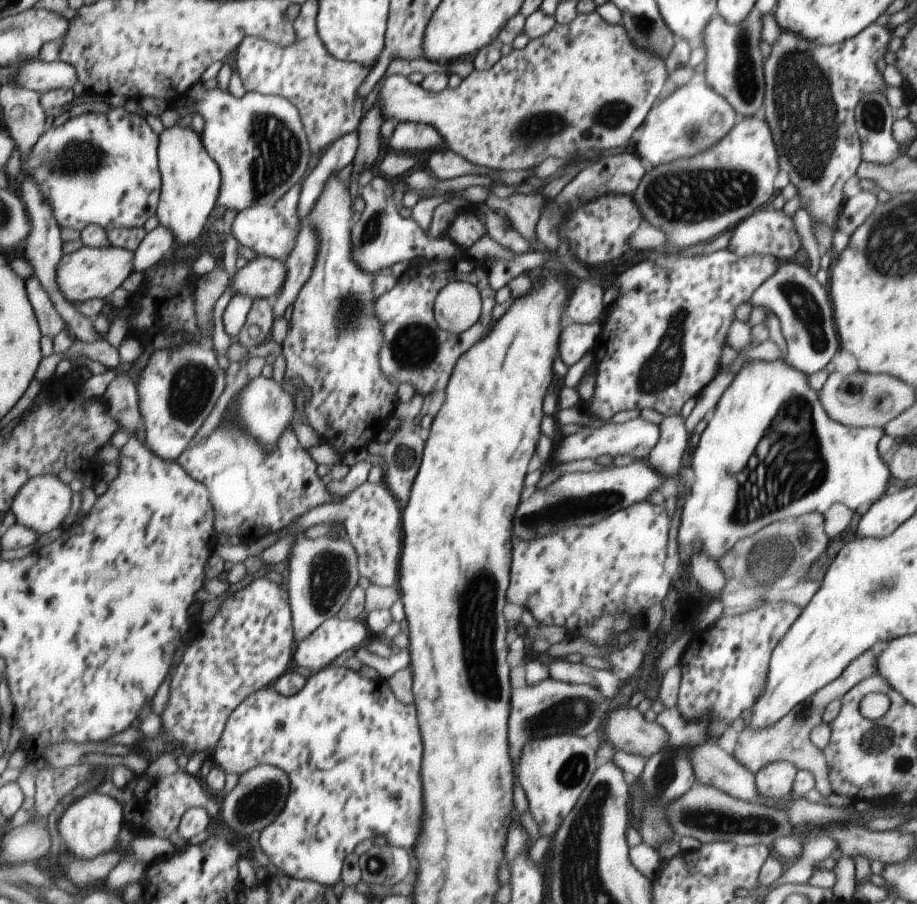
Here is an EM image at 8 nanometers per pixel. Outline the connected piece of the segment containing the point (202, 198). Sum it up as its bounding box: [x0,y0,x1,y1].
[157,124,223,245]

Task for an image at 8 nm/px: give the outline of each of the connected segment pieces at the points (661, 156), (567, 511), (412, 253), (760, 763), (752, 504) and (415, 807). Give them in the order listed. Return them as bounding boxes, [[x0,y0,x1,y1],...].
[[633,76,735,168],[516,460,666,540],[352,175,460,276],[733,648,878,797],[675,358,892,566],[213,665,424,886]]

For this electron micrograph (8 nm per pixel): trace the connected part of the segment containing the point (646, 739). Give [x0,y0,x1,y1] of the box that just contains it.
[604,708,668,759]

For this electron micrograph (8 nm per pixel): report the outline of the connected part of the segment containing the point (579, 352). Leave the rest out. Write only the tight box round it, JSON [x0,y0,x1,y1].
[564,322,603,366]

